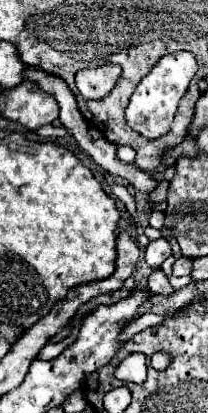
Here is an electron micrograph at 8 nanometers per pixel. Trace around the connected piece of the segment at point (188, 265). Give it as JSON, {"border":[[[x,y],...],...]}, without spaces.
{"border":[[[180,257],[180,259],[176,259],[172,275],[180,277],[180,275],[190,275],[190,273],[192,273],[192,261],[190,261],[190,259],[186,259],[186,257]]]}

